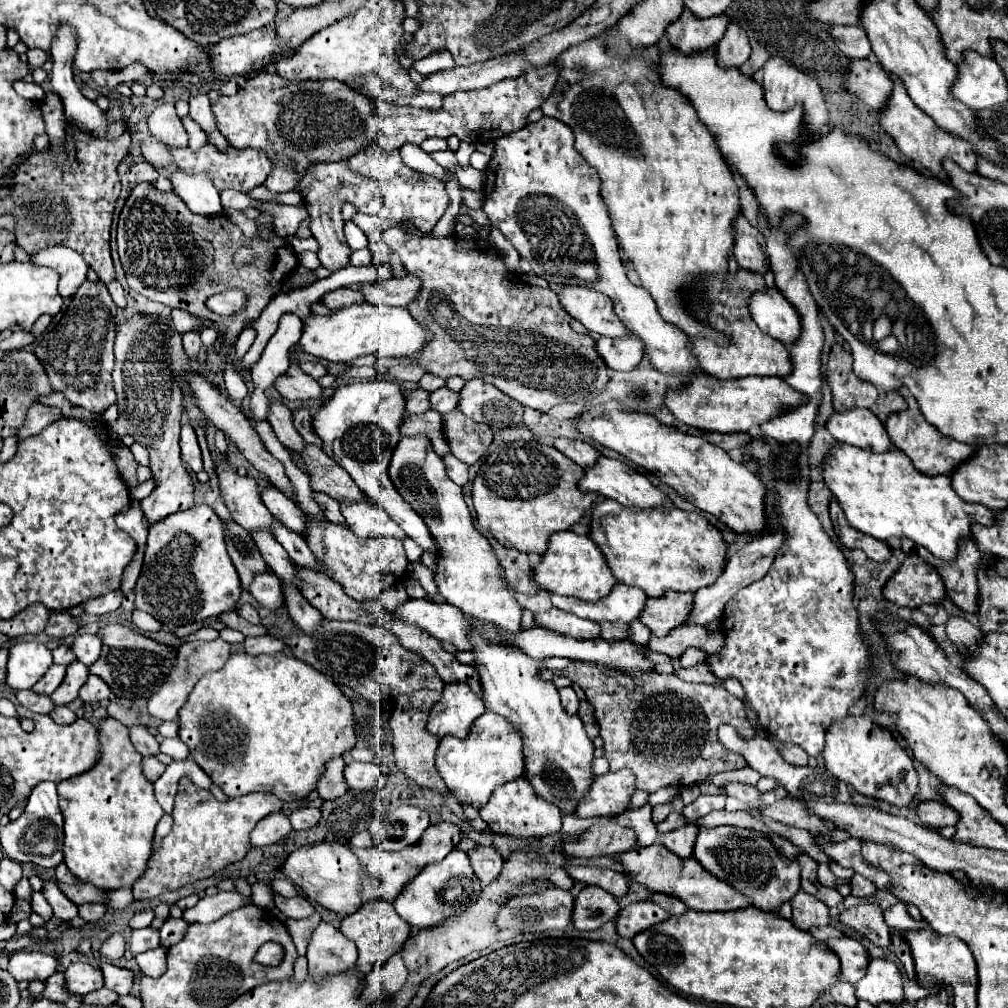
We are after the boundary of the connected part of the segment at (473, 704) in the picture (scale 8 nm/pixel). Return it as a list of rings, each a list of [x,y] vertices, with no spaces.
[[[446,683],[442,699],[430,711],[428,731],[440,739],[448,733],[462,739],[468,735],[468,727],[472,727],[474,719],[484,711],[482,699],[466,683]]]

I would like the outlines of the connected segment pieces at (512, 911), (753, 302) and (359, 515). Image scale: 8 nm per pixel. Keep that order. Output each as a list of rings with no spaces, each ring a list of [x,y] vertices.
[[[546,889],[542,893],[530,893],[530,895],[518,895],[508,899],[504,907],[496,913],[496,925],[500,929],[518,927],[524,933],[536,933],[536,931],[548,931],[548,929],[566,929],[572,923],[572,909],[574,909],[574,897],[568,891],[562,889]]]
[[[776,287],[754,291],[748,305],[756,325],[784,345],[792,345],[800,335],[800,317]]]
[[[372,501],[360,503],[340,503],[342,515],[346,519],[346,527],[354,531],[358,537],[398,537],[406,539],[404,531],[390,519],[390,515]]]

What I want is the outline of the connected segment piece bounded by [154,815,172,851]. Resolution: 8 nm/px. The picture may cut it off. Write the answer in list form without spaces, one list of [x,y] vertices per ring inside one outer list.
[[[164,815],[164,819],[158,823],[158,827],[156,827],[156,835],[154,835],[154,851],[158,851],[158,847],[160,847],[160,841],[170,833],[170,829],[172,829],[172,817],[168,815]]]

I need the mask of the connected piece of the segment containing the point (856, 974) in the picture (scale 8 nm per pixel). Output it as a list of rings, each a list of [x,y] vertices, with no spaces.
[[[832,937],[826,941],[826,945],[840,959],[840,981],[858,983],[864,977],[870,961],[868,949],[852,937]]]

